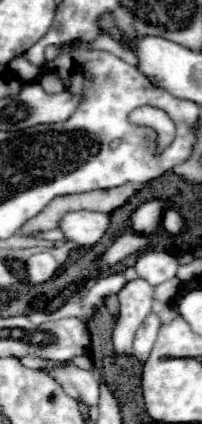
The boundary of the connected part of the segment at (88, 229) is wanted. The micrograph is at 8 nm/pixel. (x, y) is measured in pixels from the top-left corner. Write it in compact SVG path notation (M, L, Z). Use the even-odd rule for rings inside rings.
M81 210L81 212L65 214L59 228L65 232L65 236L69 240L73 240L81 246L95 246L107 232L109 222L111 222L109 214Z

